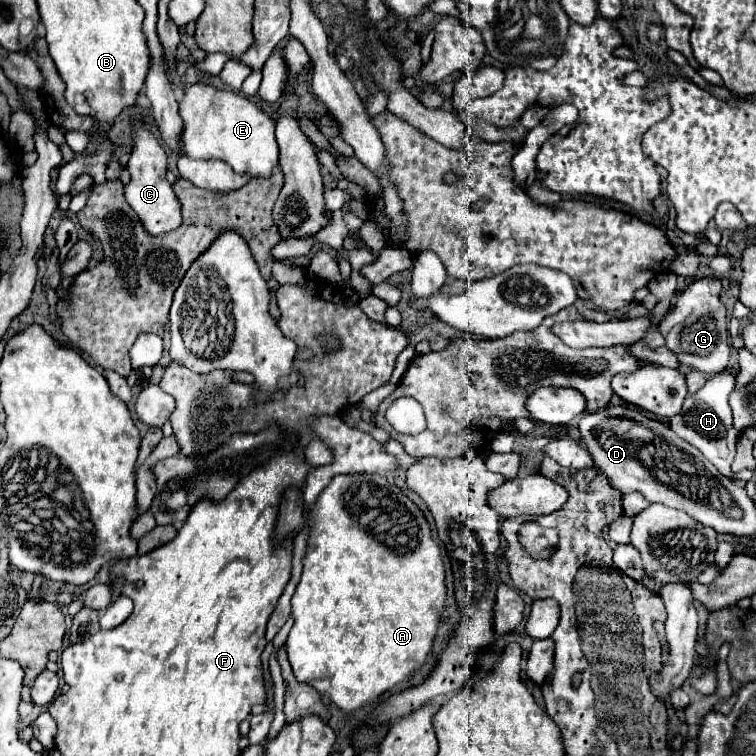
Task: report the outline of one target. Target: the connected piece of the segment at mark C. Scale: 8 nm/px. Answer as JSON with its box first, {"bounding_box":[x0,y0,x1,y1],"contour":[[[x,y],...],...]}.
{"bounding_box":[125,122,181,236],"contour":[[[135,122],[133,132],[135,132],[135,148],[133,148],[131,160],[127,164],[127,170],[131,172],[131,180],[125,186],[125,198],[127,198],[129,206],[135,210],[135,214],[139,216],[143,228],[151,236],[161,236],[161,234],[167,234],[167,232],[175,230],[177,226],[181,226],[181,204],[179,204],[171,184],[165,178],[165,172],[167,172],[165,148],[153,136],[153,132],[149,130],[147,124]]]}

